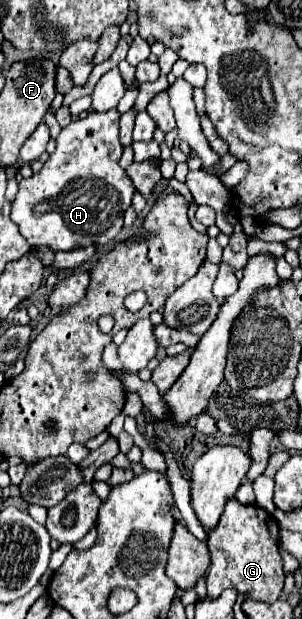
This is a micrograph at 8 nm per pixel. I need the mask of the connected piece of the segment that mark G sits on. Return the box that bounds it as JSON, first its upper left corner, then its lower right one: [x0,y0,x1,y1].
[207,499,283,603]

